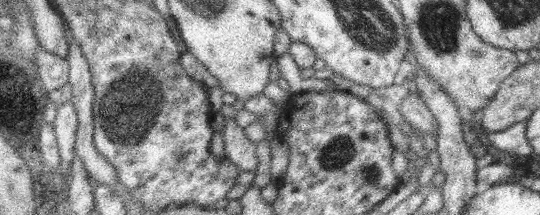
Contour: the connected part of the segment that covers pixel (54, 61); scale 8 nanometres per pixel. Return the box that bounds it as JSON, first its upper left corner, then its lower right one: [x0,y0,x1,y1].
[34,46,69,93]

